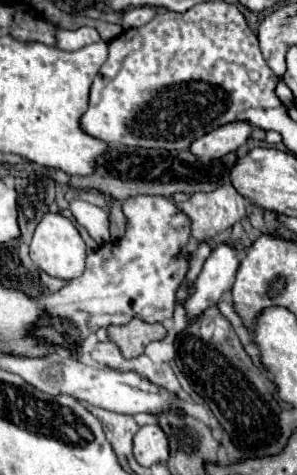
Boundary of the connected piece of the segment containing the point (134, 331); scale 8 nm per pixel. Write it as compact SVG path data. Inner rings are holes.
M132 319L126 325L110 325L108 337L118 345L124 357L138 357L144 353L146 345L166 337L166 329L160 323L144 323Z

